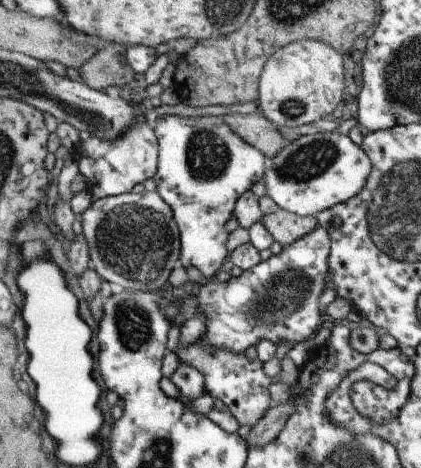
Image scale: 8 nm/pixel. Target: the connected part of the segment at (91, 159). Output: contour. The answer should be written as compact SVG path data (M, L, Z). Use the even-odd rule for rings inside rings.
M133 97L130 101L136 112L132 127L113 140L83 134L80 146L73 151L74 158L79 161L80 172L86 176L87 191L90 192L93 200L126 194L158 174L159 135L156 133L155 125L147 121L145 115L147 106Z

